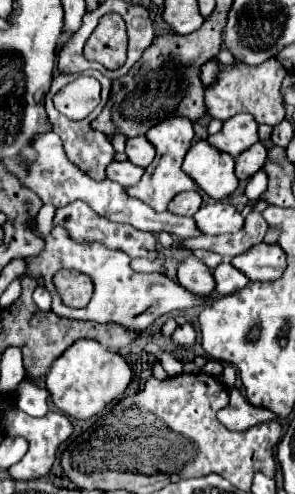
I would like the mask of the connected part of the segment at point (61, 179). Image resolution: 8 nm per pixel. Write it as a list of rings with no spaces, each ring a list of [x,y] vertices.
[[[46,132],[40,136],[34,136],[32,148],[38,152],[38,160],[32,162],[30,166],[26,166],[26,178],[22,180],[22,186],[30,188],[34,194],[40,196],[40,200],[44,204],[54,204],[56,208],[68,206],[74,200],[82,200],[86,202],[98,216],[108,218],[110,222],[118,222],[118,224],[130,224],[138,230],[144,232],[168,232],[176,238],[192,238],[192,236],[200,236],[200,232],[196,230],[196,224],[192,218],[186,216],[174,216],[170,212],[156,212],[152,210],[148,204],[142,204],[142,200],[132,198],[126,194],[126,188],[120,186],[118,182],[112,180],[104,180],[104,182],[96,182],[90,176],[86,176],[78,166],[74,166],[68,158],[66,152],[62,148],[62,142],[56,134]]]

